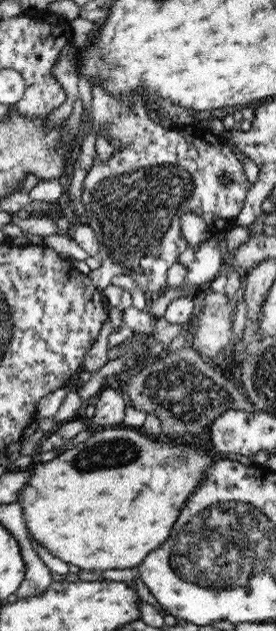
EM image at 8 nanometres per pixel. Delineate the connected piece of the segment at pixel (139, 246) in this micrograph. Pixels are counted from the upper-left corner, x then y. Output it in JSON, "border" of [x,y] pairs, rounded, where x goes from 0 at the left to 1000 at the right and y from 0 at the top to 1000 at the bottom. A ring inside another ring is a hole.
{"border":[[[337,139],[337,174],[326,181],[330,204],[351,206],[359,217],[388,220],[417,239],[388,254],[366,254],[348,241],[297,293],[290,311],[308,328],[301,355],[344,366],[359,382],[351,406],[370,412],[362,423],[326,429],[319,439],[370,463],[420,434],[460,434],[489,441],[522,463],[572,468],[609,456],[605,431],[678,393],[678,382],[656,368],[656,342],[714,339],[783,368],[848,358],[848,347],[877,336],[906,300],[880,260],[790,216],[761,209],[754,200],[685,197],[594,201],[533,184],[518,168],[489,165],[489,171],[475,171],[467,158],[395,155],[366,139]]]}

